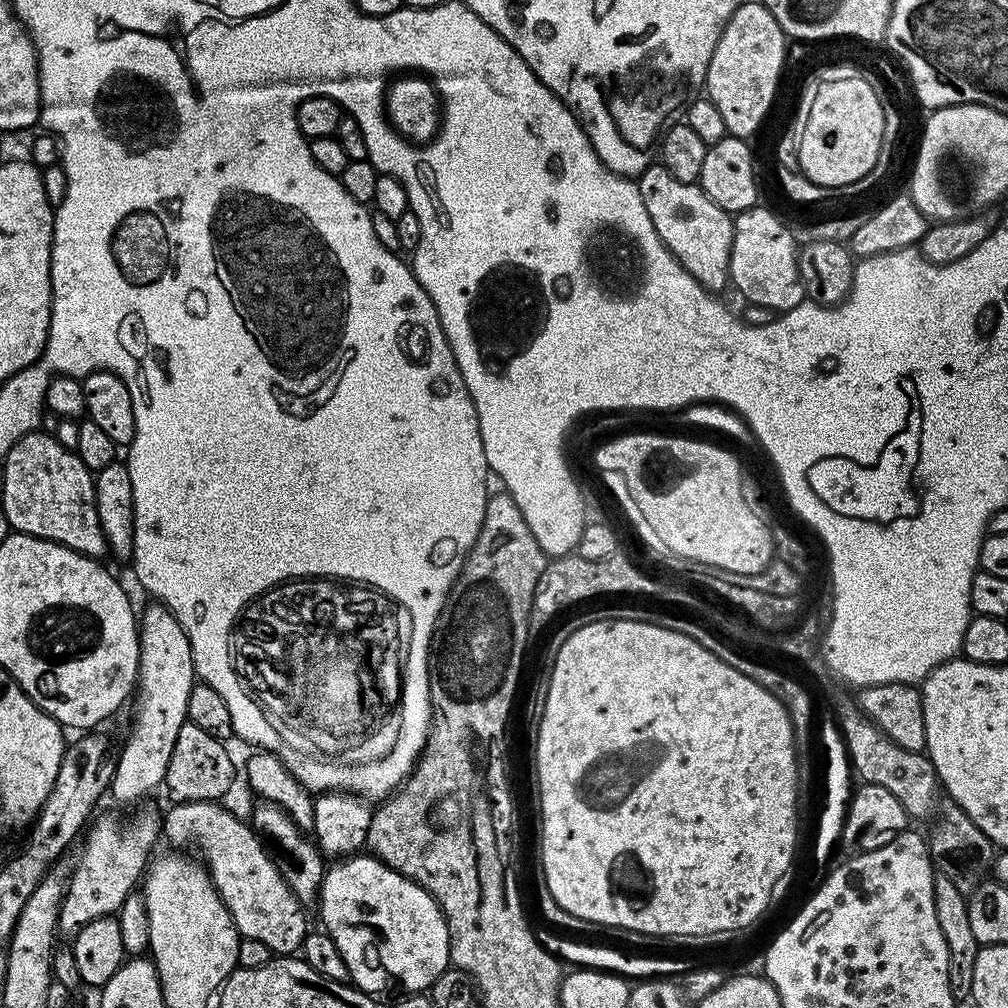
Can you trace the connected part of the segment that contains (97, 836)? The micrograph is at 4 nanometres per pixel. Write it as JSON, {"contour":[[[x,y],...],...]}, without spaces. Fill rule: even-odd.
{"contour":[[[139,808],[135,809],[136,817],[129,824],[123,824],[116,816],[97,815],[91,821],[86,832],[88,841],[80,852],[80,858],[74,862],[72,877],[68,880],[68,889],[60,907],[61,933],[75,934],[82,930],[82,926],[94,922],[94,918],[116,916],[126,897],[137,891],[153,855],[152,847],[162,836],[161,809]]]}

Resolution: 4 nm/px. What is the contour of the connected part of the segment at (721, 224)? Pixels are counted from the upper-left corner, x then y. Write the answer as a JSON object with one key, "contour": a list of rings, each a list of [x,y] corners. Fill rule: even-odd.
{"contour":[[[659,162],[649,164],[648,169],[639,176],[638,183],[642,202],[646,202],[646,210],[650,214],[650,222],[654,222],[658,238],[662,238],[676,261],[709,292],[720,294],[724,287],[727,289],[730,284],[728,267],[733,217],[719,208],[699,183],[678,182],[678,178],[674,178],[670,170],[666,170]]]}

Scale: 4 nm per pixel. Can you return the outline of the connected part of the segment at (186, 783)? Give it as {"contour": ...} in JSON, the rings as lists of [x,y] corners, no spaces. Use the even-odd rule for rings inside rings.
{"contour":[[[186,723],[178,730],[178,742],[174,742],[174,754],[170,754],[170,766],[164,775],[163,787],[168,788],[171,798],[177,804],[189,804],[195,800],[209,802],[223,801],[223,796],[232,788],[232,779],[238,776],[238,768],[232,765],[232,756],[228,753],[229,745],[206,734],[202,726]]]}

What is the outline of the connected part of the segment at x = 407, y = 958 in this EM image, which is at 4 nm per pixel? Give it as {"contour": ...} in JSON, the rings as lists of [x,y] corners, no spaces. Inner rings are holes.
{"contour":[[[371,854],[351,855],[333,864],[336,865],[325,871],[320,887],[318,913],[322,916],[323,929],[334,941],[348,968],[350,982],[365,995],[371,996],[384,994],[380,992],[396,982],[412,994],[431,989],[434,981],[451,965],[449,928],[436,899],[424,887]]]}

